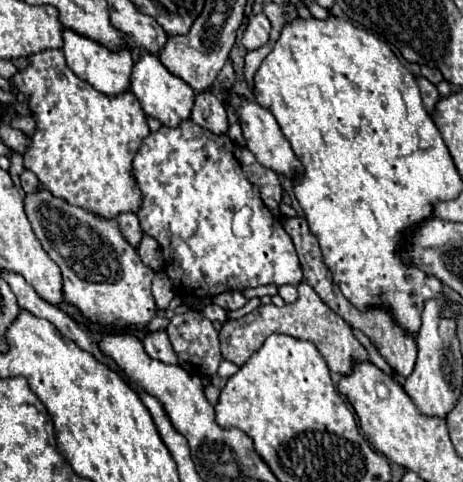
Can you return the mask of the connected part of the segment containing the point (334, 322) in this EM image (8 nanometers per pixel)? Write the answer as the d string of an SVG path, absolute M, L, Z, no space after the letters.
M306 282L298 284L298 300L292 304L284 304L282 308L278 308L274 304L268 304L268 306L260 304L256 310L252 310L250 314L246 314L238 320L226 320L220 330L222 356L226 360L242 366L260 348L260 342L264 342L264 338L268 338L268 334L290 334L294 338L312 342L318 348L318 352L324 356L330 370L338 372L338 374L348 374L348 370L352 368L352 360L360 360L360 362L368 360L368 354L366 354L364 346L352 334L352 328L336 312L332 312L320 300L320 296L314 292L314 288L308 286Z

